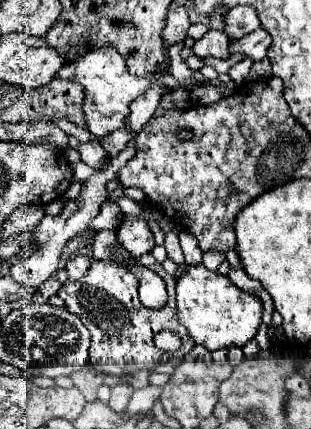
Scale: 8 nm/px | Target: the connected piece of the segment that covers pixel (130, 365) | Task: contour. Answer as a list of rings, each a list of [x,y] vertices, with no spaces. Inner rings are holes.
[[[152,255],[138,257],[138,263],[144,267],[150,267],[156,271],[166,287],[168,287],[168,303],[162,309],[146,309],[138,299],[138,279],[126,269],[112,265],[112,261],[96,261],[92,259],[92,265],[88,273],[80,281],[66,281],[58,295],[64,299],[66,309],[70,313],[76,313],[86,329],[90,331],[92,343],[90,343],[90,365],[98,373],[110,373],[110,375],[128,375],[140,369],[152,369],[160,363],[180,363],[184,355],[196,345],[188,331],[178,323],[176,319],[176,279],[168,275]],[[162,329],[168,329],[176,333],[182,339],[182,347],[174,353],[164,353],[154,347],[154,335]]]

